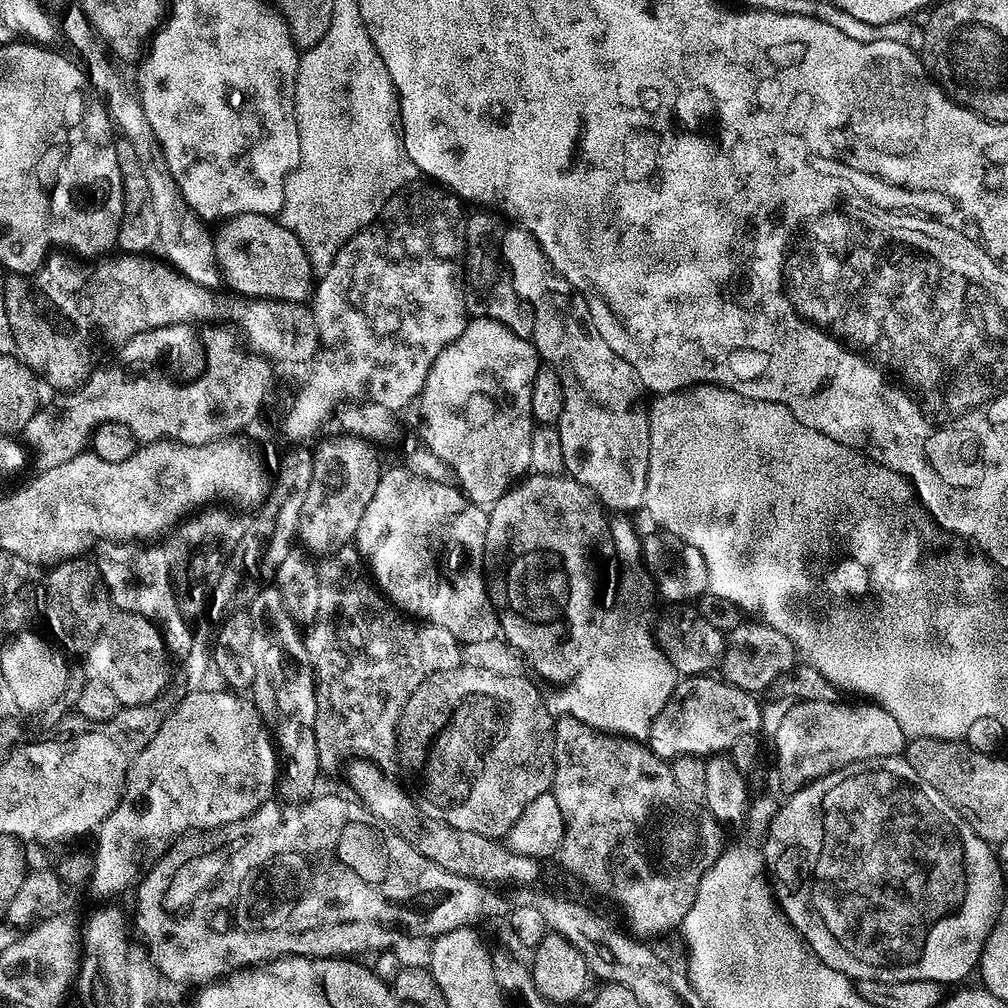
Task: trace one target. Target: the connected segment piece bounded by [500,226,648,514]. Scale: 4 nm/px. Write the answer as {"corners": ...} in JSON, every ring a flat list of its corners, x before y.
{"corners":[[508,226,504,233,500,236,500,256,506,263,512,264,512,276,510,276,510,282,514,286,514,290,519,294,521,301,525,305,528,304,532,307,530,311,530,323,532,325,531,341,536,346,536,354,540,357,541,361,547,367,553,368,558,374,560,379,560,385,562,386,562,414,560,415,560,422,558,425,558,431,560,433,560,441,562,442,562,458,564,459,564,472,576,480,584,488,589,488,592,491,592,495,600,501,601,505,605,509,611,510,616,514,632,514,635,508,639,509,644,502,644,490,646,480,646,470,648,469,648,414,646,411,646,404,640,401,640,395,642,395,642,389,640,381,637,380,634,370,630,366,630,362,626,362,618,354,614,354,614,350,610,350,610,346,606,346,606,342,602,342,599,336,593,334,587,327,586,329,580,325,578,317,572,313,572,300,568,295,573,295,574,289,571,288,563,276,559,272,554,270,554,266,546,258,546,254,542,250,542,246,536,241,532,235,529,234,523,226]]}

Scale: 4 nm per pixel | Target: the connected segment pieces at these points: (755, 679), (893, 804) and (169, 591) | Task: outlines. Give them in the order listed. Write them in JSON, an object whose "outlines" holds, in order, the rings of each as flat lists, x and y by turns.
{"outlines":[[[742,622,727,633,724,652,721,653,718,672,728,684,753,694,763,693,774,678,797,667,798,657,792,643,784,634,759,622]],[[903,755,855,760,850,766,839,768,837,772,831,772,805,784,779,805,766,831,766,838,768,841,764,844,764,852,768,856,773,856,770,880,774,885,774,899,779,911,795,928,808,951,823,964,842,969,853,982,873,980,875,984,929,980,945,986,956,983,959,985,964,982,959,980,964,980,971,972,973,975,977,971,980,951,984,949,986,938,996,923,998,909,1002,903,1001,865,993,859,993,845,981,836,974,835,967,824,961,822,956,813,928,785,920,781,918,774,914,774,914,766,910,766,910,762,905,760]],[[112,542,107,545,104,556,108,560,99,561,100,573,108,587,113,609,133,612,155,624,163,638,165,651,171,656,186,658,193,646,194,638,188,626,189,621,178,609,172,579,169,574,169,553,158,545,135,544,132,542]]]}

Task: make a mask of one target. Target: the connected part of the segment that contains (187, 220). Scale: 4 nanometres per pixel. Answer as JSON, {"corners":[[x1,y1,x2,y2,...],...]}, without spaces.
{"corners":[[102,56,99,59,86,60,86,73,97,91,102,92,109,116,115,131,126,142,134,146,134,155,138,157,138,166,146,178,146,187,150,189,150,202,154,205,154,214,158,217,158,238,156,243,163,259,179,270,190,282,198,282,207,288,219,289,222,281,220,268,216,265,214,254,214,238,205,221,182,198,182,190,178,186,176,176,170,174,170,166,166,166,166,154,162,154,162,146,158,138,154,138,154,129,146,119,146,110,142,110,135,91,124,89,122,81,116,77,114,69,108,65,108,60]]}

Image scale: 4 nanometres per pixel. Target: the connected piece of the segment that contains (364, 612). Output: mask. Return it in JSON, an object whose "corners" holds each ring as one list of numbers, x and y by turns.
{"corners":[[345,546,339,548,337,552,332,552,329,556,323,557,319,561,316,573,318,574,318,614,314,622,307,629,304,636,304,645,306,654,310,658,312,673,316,679,316,713,314,714,314,738,318,746,320,755,321,769,328,770,339,762,340,756,352,754,354,756,365,756,363,759,368,762,376,762,381,758,379,756,395,757,396,754,396,727,400,724,400,714,410,694,420,685,427,676,433,676,435,672,442,670,454,670,461,667,460,649,462,647,459,640,450,634,450,630,442,630,442,626,434,626,427,622,421,622,415,618,409,618,405,613,397,610,382,595,379,587,370,579,366,571,366,565,360,559,360,551,354,546]]}

